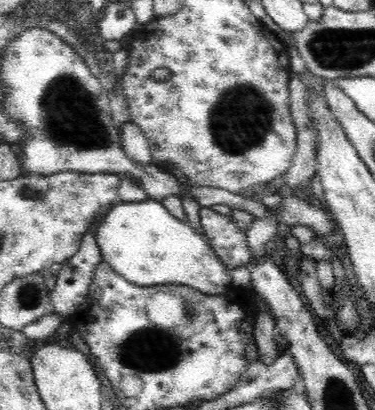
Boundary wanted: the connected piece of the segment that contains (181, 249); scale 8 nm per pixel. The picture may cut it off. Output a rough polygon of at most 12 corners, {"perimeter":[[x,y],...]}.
{"perimeter":[[119,200],[102,262],[137,286],[223,294],[234,276],[159,200]]}

